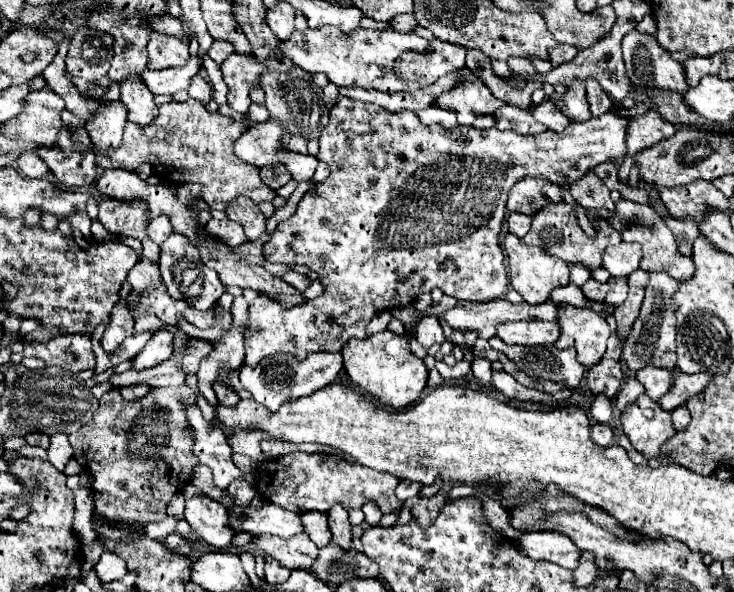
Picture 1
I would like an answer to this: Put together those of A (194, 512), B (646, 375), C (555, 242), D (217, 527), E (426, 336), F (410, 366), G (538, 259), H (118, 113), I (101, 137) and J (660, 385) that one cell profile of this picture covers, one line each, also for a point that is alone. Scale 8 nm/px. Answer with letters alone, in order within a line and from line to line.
A D
B J
C
E
F
G
H I

